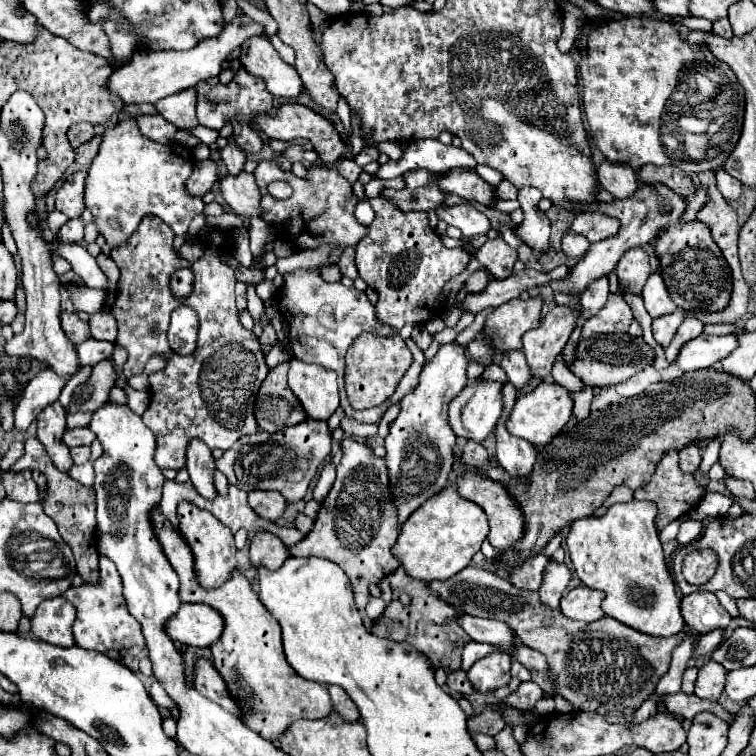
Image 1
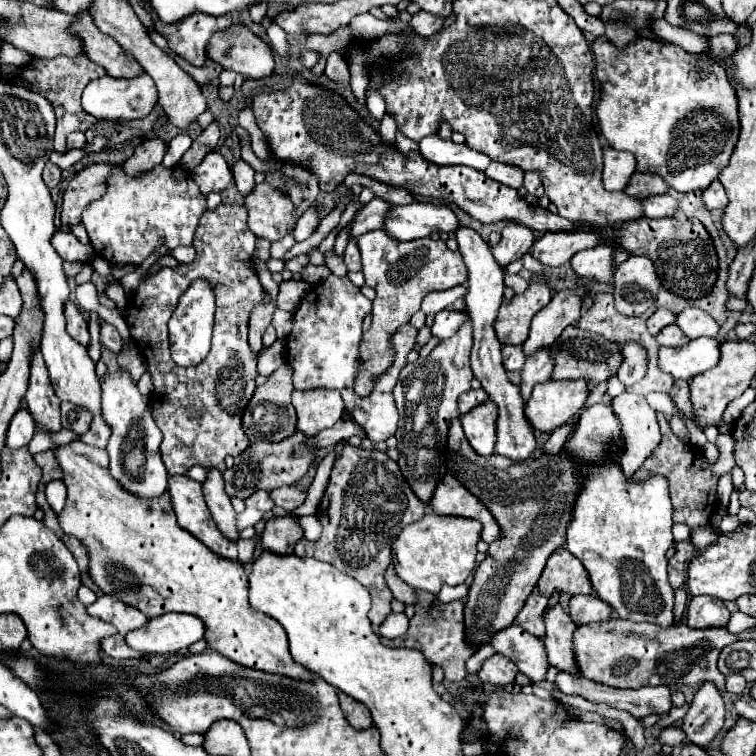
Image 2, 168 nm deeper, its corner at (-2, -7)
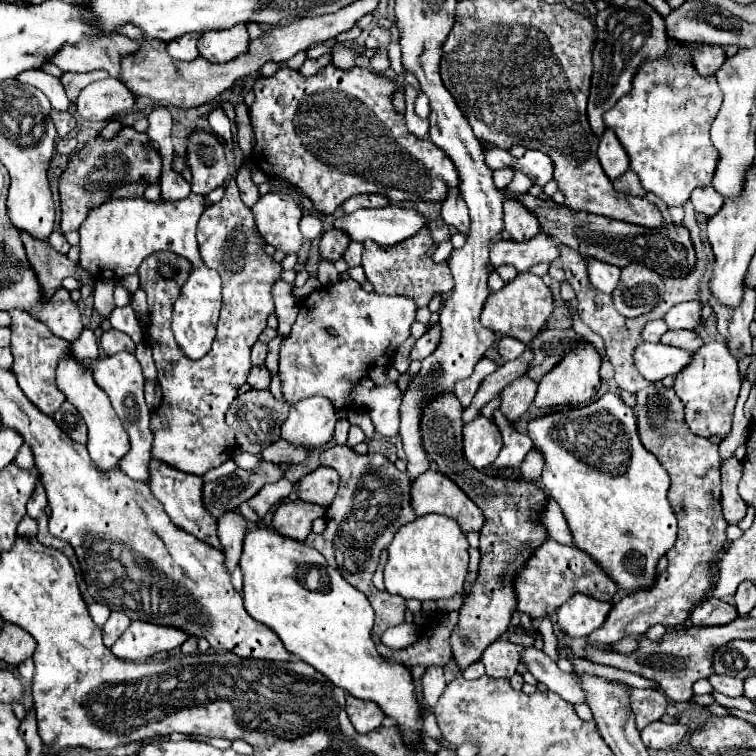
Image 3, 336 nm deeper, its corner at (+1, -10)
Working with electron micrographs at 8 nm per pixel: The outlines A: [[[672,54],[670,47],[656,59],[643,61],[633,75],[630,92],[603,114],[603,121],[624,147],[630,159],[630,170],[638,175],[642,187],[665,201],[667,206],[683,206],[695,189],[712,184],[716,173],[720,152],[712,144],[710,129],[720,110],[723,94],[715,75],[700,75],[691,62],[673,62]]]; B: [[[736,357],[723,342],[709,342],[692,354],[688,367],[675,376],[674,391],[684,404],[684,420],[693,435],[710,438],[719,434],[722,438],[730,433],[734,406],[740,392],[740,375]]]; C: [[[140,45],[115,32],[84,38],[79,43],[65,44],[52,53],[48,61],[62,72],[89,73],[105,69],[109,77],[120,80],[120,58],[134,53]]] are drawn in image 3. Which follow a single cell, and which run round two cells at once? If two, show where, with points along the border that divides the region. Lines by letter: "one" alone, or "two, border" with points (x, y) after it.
A: one
B: one
C: one

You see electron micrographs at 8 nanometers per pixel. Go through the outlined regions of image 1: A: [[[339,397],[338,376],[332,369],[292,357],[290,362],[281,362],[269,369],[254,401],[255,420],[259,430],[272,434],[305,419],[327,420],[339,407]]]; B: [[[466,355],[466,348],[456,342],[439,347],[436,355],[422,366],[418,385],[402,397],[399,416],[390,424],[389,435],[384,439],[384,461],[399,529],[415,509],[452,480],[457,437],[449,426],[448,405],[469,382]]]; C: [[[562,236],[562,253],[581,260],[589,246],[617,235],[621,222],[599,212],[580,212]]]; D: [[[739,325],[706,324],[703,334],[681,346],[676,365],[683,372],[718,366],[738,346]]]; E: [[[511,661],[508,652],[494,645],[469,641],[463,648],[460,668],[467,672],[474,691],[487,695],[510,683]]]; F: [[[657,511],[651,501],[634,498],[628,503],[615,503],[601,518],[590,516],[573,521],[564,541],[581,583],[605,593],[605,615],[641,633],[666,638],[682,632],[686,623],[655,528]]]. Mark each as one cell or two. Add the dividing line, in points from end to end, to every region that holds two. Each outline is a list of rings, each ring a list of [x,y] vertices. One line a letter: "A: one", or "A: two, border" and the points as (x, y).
A: two, border (288, 362), (287, 386), (308, 418)
B: one
C: two, border (567, 232), (585, 236), (592, 243)
D: two, border (738, 331), (721, 335), (703, 334)
E: two, border (500, 651), (492, 652), (479, 658), (468, 671)
F: one

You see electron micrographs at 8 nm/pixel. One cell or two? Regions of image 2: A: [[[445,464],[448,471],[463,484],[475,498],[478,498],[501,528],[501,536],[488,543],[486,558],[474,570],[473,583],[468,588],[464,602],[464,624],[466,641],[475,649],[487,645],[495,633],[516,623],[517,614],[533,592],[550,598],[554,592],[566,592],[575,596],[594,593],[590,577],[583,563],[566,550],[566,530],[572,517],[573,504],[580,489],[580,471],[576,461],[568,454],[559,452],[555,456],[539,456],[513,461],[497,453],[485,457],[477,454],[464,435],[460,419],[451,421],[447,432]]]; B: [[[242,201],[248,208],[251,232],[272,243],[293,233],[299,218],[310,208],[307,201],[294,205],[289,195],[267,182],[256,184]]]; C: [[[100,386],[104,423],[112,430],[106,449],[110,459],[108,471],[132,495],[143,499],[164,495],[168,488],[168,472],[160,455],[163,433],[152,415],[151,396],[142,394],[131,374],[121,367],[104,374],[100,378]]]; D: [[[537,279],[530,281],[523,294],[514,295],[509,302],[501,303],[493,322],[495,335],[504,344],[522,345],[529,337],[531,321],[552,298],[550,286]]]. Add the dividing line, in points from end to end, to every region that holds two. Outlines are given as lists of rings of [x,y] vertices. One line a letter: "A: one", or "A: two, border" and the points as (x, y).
A: two, border (564, 546), (559, 546), (548, 557), (536, 581), (534, 591)
B: one
C: one
D: one

